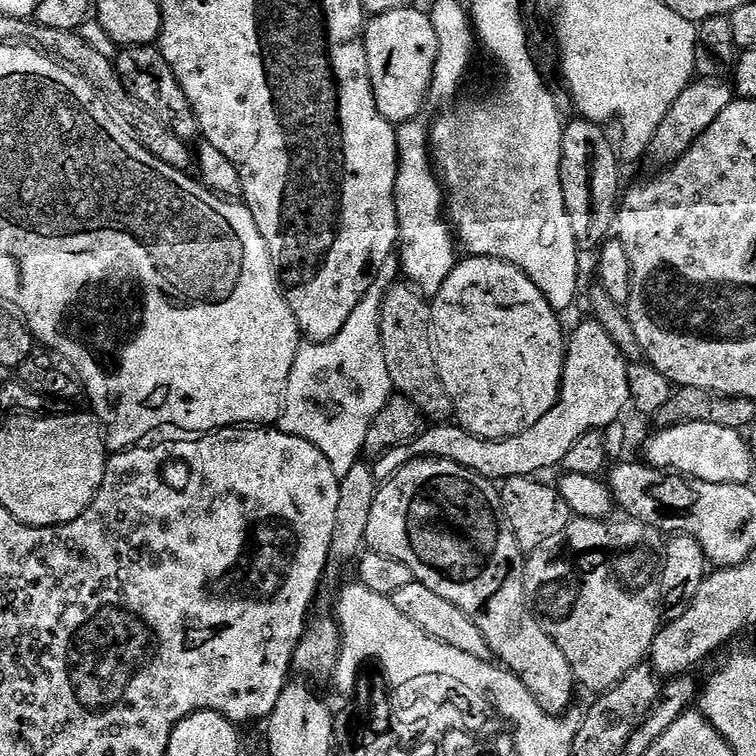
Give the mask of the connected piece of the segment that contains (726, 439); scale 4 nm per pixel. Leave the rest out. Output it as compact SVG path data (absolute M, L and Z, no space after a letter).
M686 422L653 433L644 444L643 459L661 473L690 476L715 484L748 484L751 481L752 452L737 429L710 422Z

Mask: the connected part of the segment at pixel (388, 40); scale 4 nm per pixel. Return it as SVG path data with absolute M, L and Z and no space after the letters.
M418 8L390 10L371 17L364 25L366 66L374 102L382 118L397 126L417 119L424 103L429 103L434 62L438 62L438 34L434 34L434 22L427 11L419 12Z

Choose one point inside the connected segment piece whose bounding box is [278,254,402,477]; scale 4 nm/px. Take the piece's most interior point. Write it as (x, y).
(335, 390)

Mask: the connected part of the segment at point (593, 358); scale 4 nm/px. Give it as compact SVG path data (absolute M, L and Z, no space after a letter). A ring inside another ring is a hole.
M585 318L573 332L571 329L566 340L560 397L542 419L534 422L534 426L504 440L483 440L455 422L440 422L421 432L417 440L394 446L394 450L386 450L386 454L375 457L372 464L374 478L377 482L390 480L407 464L425 458L452 460L493 482L503 482L512 476L535 477L543 468L563 465L566 453L573 448L574 442L578 442L578 438L582 438L582 434L609 428L621 419L624 407L629 407L632 398L628 381L629 363L628 357L614 346L614 338L602 330L600 323Z

